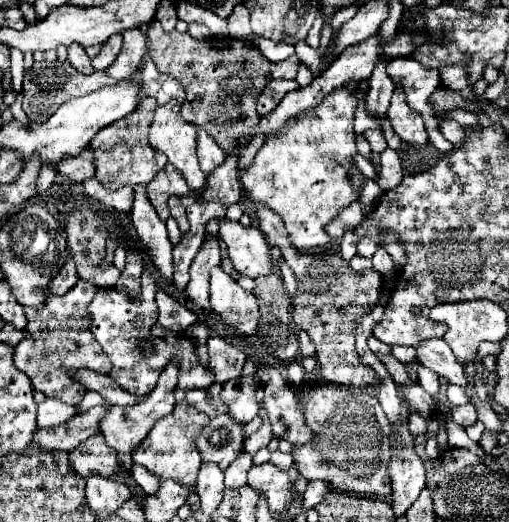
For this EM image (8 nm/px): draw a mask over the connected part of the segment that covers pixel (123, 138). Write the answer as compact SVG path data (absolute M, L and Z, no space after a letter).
M145 97L135 113L131 113L129 117L123 117L121 121L115 121L113 125L107 125L89 143L89 149L95 155L93 159L95 177L109 191L117 191L125 185L147 185L155 177L155 173L165 167L167 163L165 155L155 151L149 145L149 125L153 121L155 107L157 107L157 101L153 97Z

